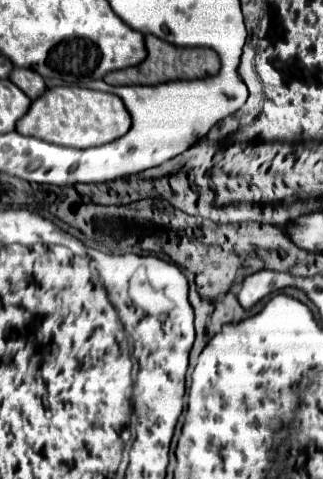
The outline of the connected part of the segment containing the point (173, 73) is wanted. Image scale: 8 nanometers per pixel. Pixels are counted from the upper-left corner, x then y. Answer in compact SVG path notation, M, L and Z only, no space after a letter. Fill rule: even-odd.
M145 35L147 59L135 67L127 67L125 71L111 71L103 77L109 85L157 85L173 79L201 79L209 75L217 75L219 57L213 49L207 47L175 47L155 35Z

